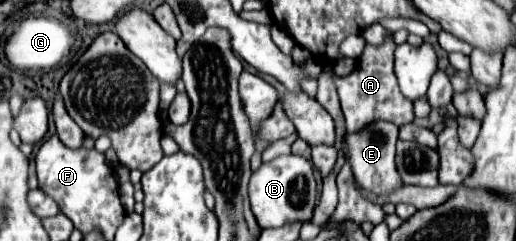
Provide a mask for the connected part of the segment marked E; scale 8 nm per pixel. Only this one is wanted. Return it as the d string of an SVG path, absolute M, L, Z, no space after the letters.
M372 121L366 127L348 133L346 145L348 145L348 161L354 173L354 179L372 193L392 193L398 189L402 179L398 177L394 155L396 155L396 141L398 141L398 125L390 121Z

